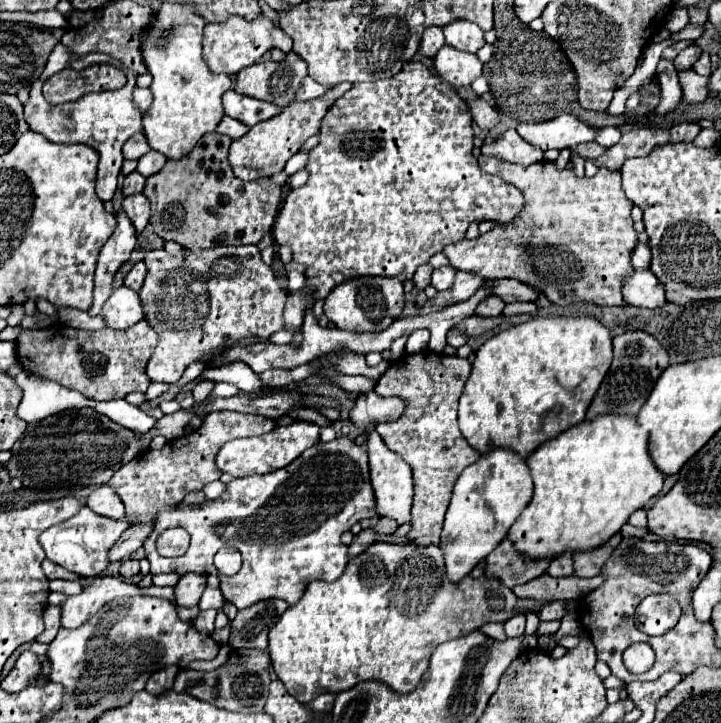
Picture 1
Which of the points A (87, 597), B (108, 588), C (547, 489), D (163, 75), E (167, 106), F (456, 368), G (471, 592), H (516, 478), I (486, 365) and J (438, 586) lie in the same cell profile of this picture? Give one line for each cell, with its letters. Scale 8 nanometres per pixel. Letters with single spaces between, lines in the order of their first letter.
A B
C
D E
F
G J
H
I

